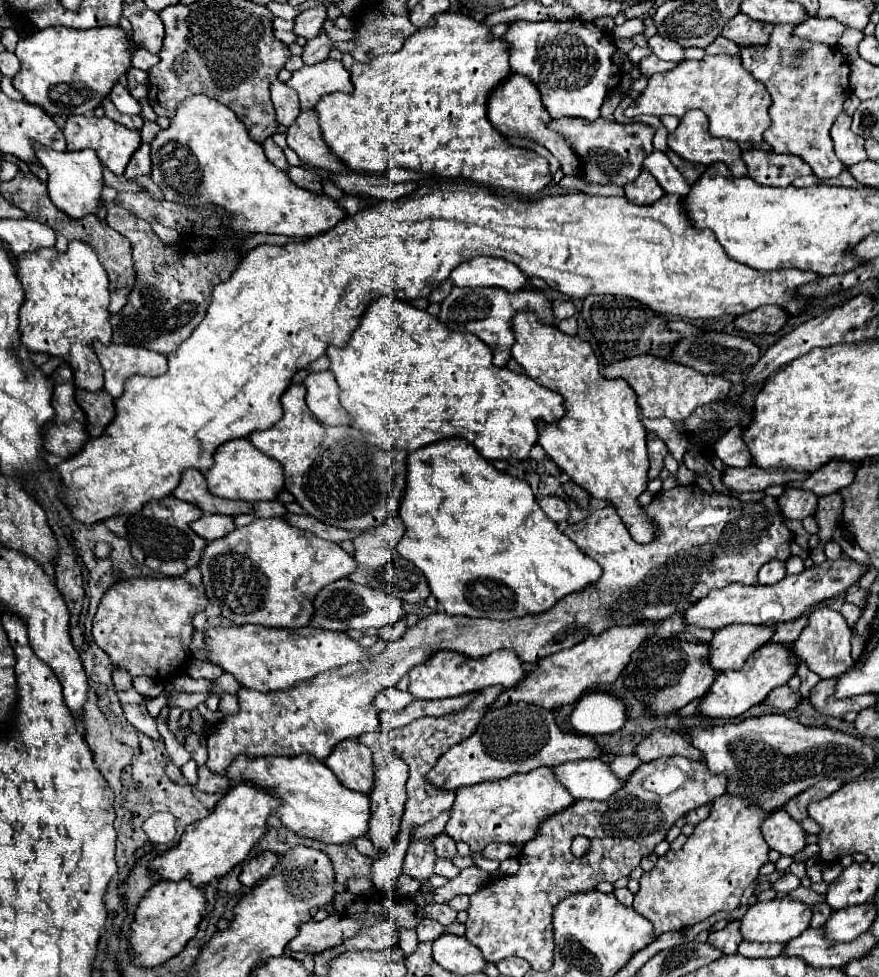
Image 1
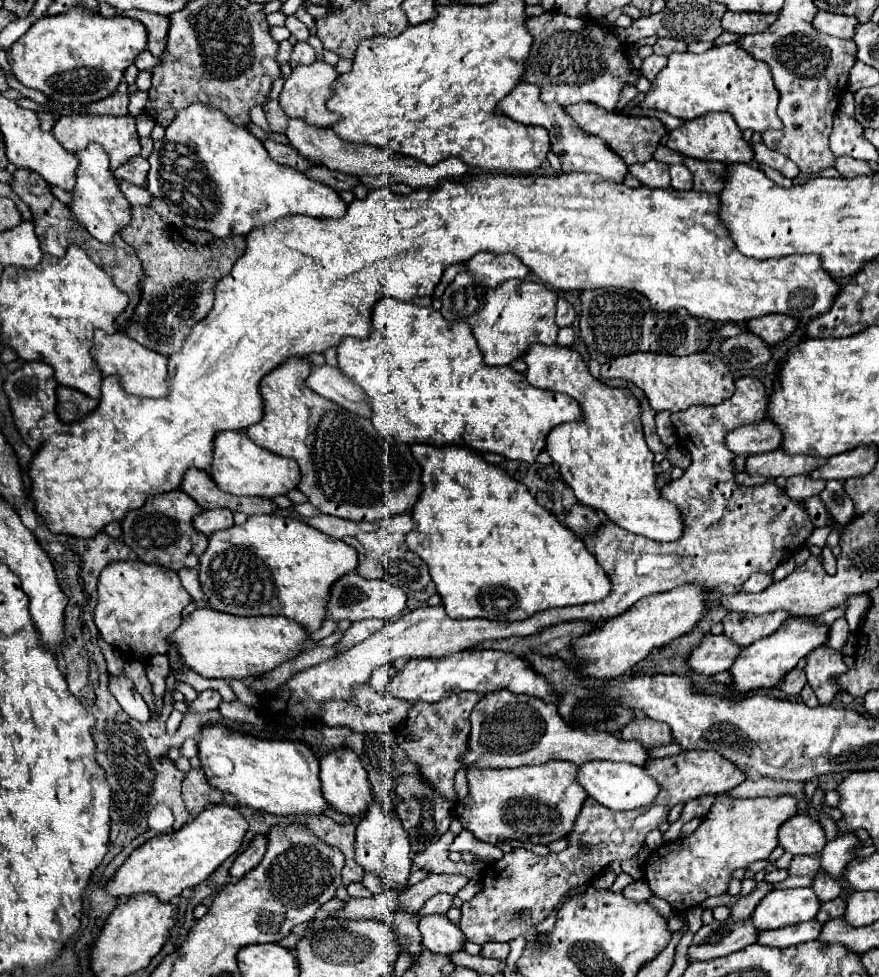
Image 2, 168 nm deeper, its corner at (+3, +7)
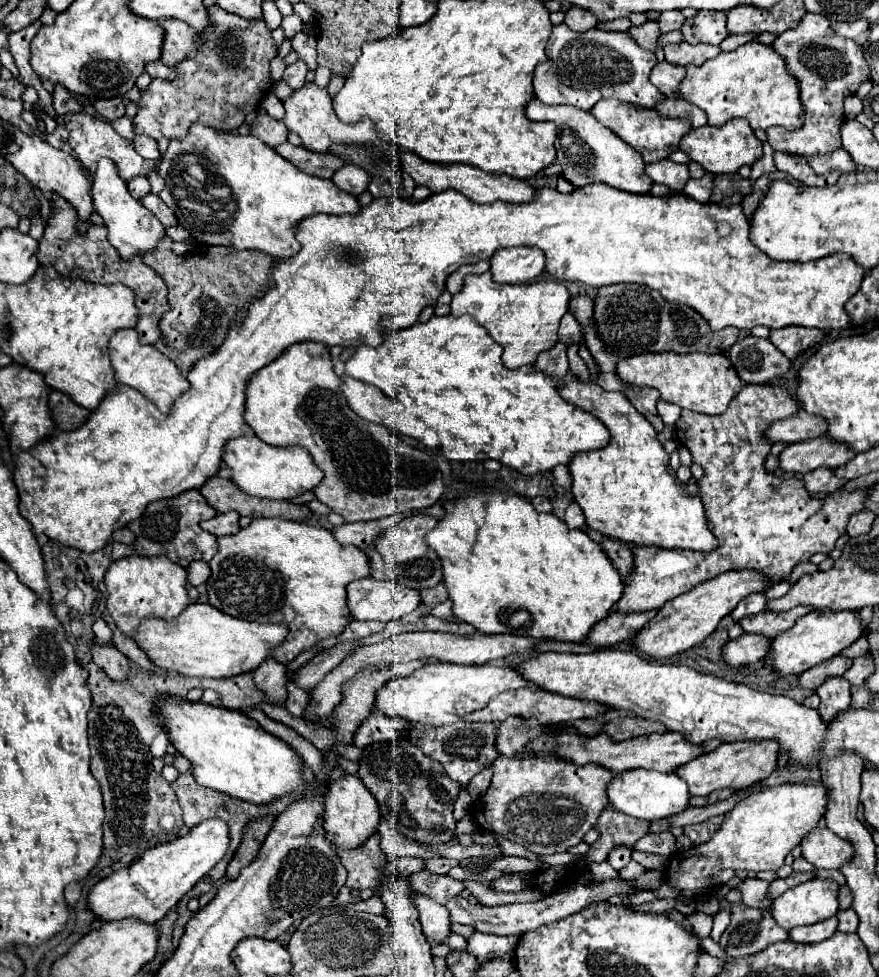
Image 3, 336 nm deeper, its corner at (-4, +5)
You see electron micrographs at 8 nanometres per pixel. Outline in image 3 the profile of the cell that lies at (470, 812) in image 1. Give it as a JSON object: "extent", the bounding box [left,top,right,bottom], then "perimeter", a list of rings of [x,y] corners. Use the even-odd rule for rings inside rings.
{"extent":[475,756,615,854],"perimeter":[[[499,756],[487,794],[475,802],[475,822],[535,854],[557,854],[579,844],[609,804],[607,786],[615,774],[599,764],[577,766],[559,756]]]}

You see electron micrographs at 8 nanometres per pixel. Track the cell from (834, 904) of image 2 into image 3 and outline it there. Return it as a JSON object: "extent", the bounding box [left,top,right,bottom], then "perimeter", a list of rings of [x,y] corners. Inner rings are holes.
{"extent":[837,910,859,932],"perimeter":[[[841,910],[837,914],[839,918],[839,930],[841,932],[857,932],[857,926],[859,926],[859,916],[855,916],[855,910]]]}

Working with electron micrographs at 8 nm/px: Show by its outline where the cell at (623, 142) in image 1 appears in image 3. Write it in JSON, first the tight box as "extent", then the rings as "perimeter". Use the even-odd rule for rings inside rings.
{"extent":[591,100,691,164],"perimeter":[[[599,100],[591,114],[609,130],[613,130],[619,138],[623,138],[629,146],[641,152],[643,160],[647,164],[659,162],[663,158],[669,158],[669,154],[679,150],[679,140],[691,130],[691,122],[685,118],[665,118],[657,110],[639,108],[635,104],[623,104],[619,100]]]}

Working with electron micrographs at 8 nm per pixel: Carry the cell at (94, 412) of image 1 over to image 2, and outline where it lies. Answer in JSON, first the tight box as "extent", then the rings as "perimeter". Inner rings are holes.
{"extent":[56,386,98,424],"perimeter":[[[58,386],[56,392],[58,392],[58,414],[60,414],[60,420],[66,424],[86,418],[98,406],[96,398],[90,398],[84,392],[74,390],[74,388]]]}

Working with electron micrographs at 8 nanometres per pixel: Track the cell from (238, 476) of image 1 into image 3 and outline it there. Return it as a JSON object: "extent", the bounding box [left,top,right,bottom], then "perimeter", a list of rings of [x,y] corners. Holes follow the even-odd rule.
{"extent":[223,436,323,500],"perimeter":[[[257,436],[231,438],[225,444],[223,462],[231,470],[231,480],[243,488],[243,492],[269,498],[269,500],[291,500],[307,490],[313,490],[321,480],[323,472],[311,460],[311,454],[301,446],[271,446],[263,444]]]}

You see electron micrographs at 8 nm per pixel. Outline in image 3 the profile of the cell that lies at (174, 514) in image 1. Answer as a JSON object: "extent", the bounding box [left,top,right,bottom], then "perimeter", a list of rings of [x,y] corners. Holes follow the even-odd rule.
{"extent":[129,490,217,568],"perimeter":[[[187,490],[179,496],[151,502],[141,518],[133,520],[129,528],[135,532],[135,552],[139,556],[167,556],[175,564],[187,568],[193,560],[209,562],[217,554],[217,538],[201,530],[199,522],[213,518],[217,512],[207,504],[199,490]]]}

